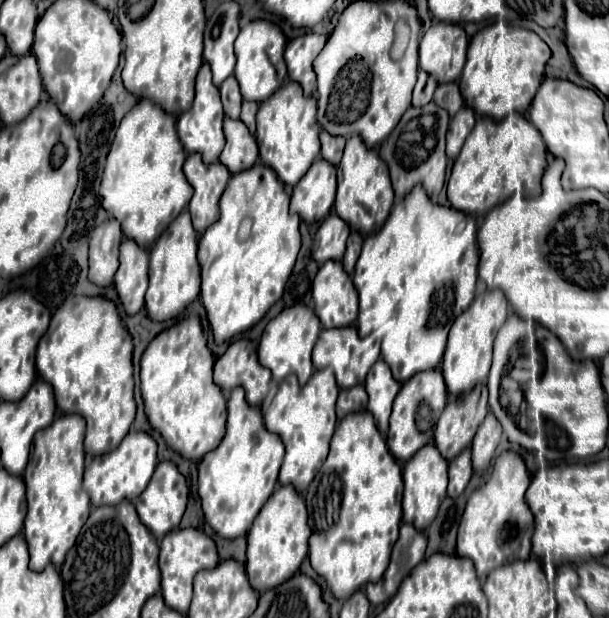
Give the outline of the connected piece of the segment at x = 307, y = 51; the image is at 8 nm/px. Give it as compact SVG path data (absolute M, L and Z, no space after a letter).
M316 33L300 35L286 45L284 59L288 65L288 79L296 81L306 93L306 97L312 97L316 91L316 73L312 69L312 63L324 49L324 45L326 37Z

